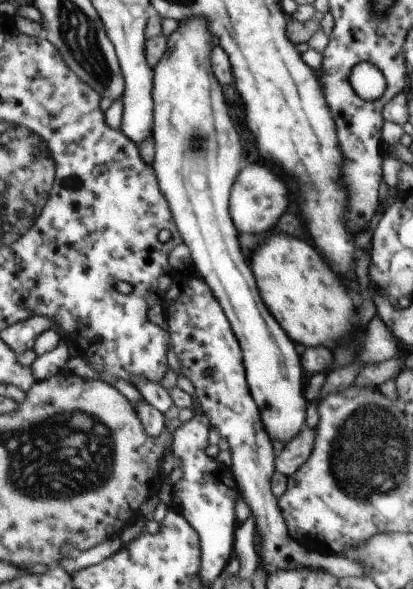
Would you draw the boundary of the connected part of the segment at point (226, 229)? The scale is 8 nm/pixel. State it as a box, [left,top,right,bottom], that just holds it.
[155,18,303,442]

